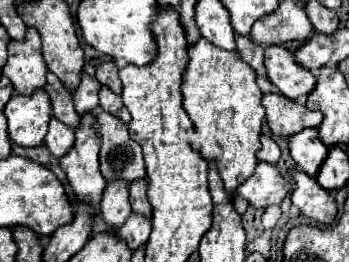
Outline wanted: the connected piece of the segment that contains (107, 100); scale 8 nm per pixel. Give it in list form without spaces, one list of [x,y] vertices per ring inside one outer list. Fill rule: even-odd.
[[[105,85],[99,89],[99,107],[101,107],[103,111],[107,111],[107,113],[119,117],[119,119],[123,119],[125,123],[129,123],[129,111],[127,111],[127,107],[123,105],[121,95],[113,93],[113,91],[111,91],[109,87],[105,87]]]

